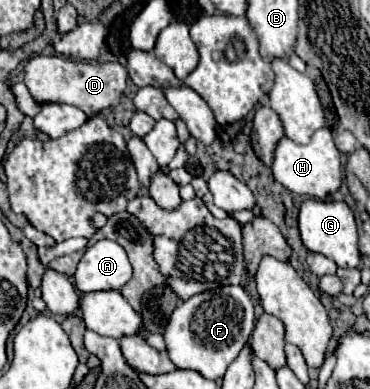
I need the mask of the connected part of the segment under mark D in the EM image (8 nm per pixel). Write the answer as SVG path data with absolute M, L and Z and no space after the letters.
M36 56L28 60L24 68L24 84L28 86L30 94L38 102L62 102L72 104L86 112L90 118L96 116L104 108L114 108L120 104L120 96L126 88L128 72L118 62L106 62L106 64L86 64L86 62L74 62L70 58L62 56Z

